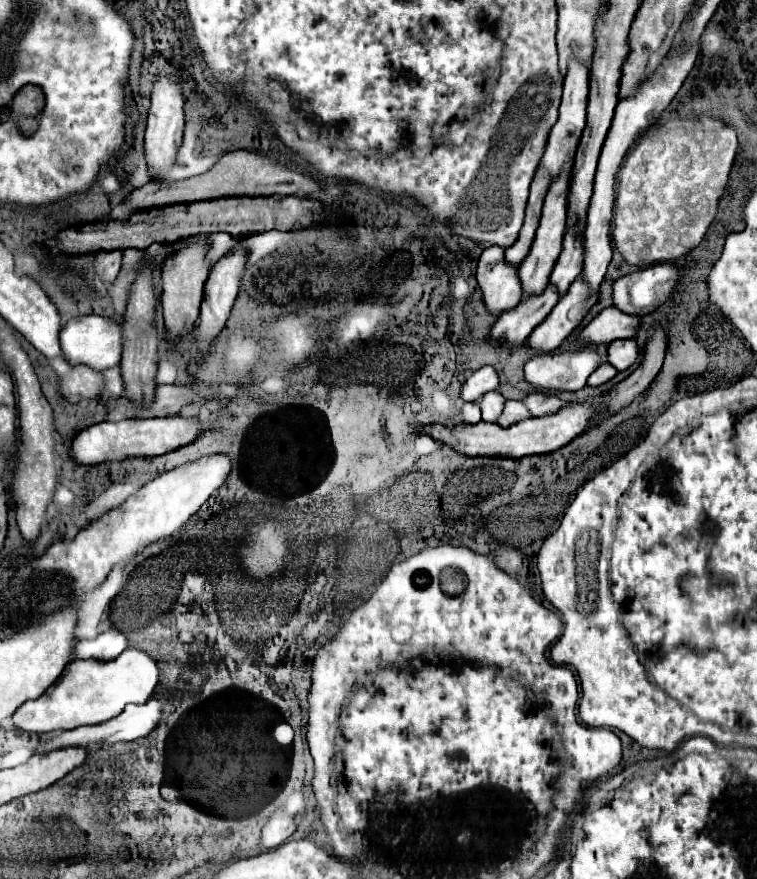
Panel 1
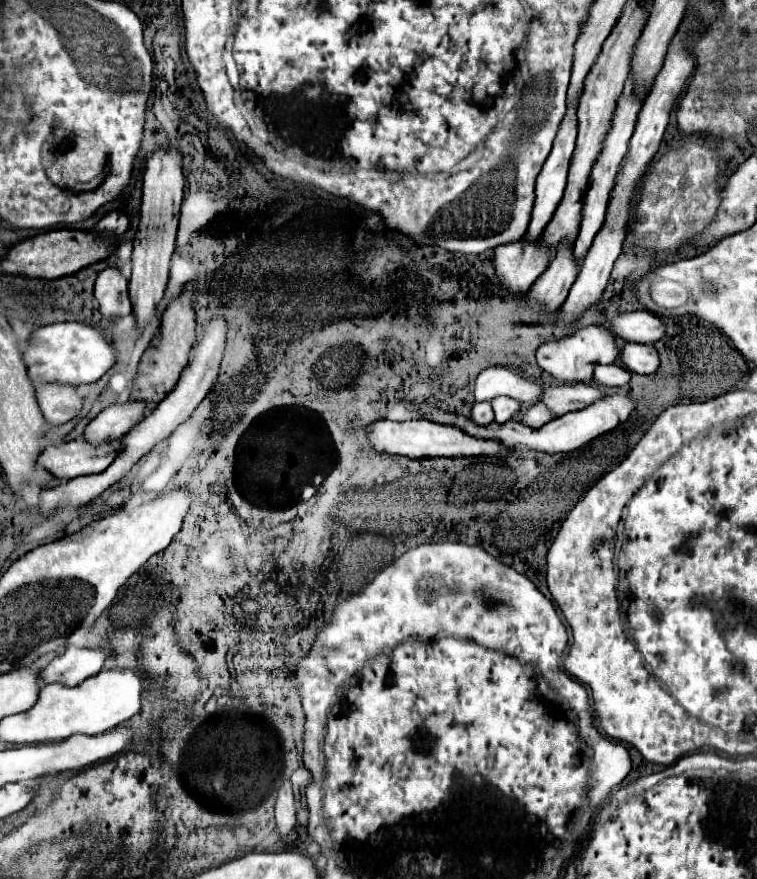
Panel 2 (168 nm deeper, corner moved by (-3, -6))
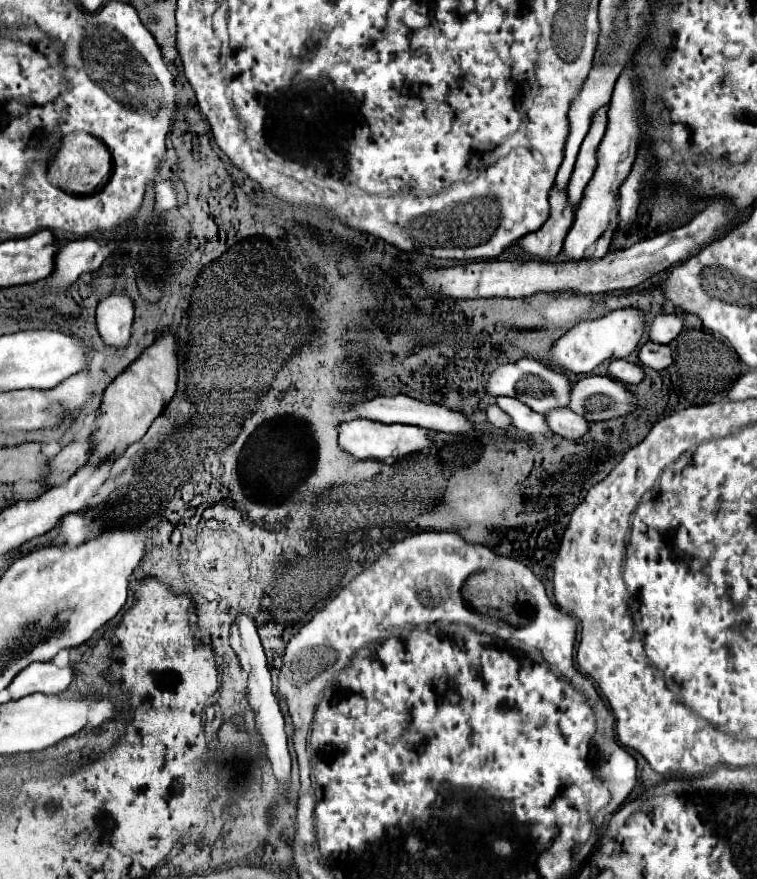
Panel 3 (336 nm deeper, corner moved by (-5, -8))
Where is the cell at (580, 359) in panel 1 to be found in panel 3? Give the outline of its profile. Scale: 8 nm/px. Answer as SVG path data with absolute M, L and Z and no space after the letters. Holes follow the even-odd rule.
M617 309L607 313L605 317L593 321L581 321L573 329L569 329L561 339L551 347L551 363L559 365L565 371L575 375L591 373L597 365L607 359L623 359L637 349L637 343L643 333L645 315L639 309Z

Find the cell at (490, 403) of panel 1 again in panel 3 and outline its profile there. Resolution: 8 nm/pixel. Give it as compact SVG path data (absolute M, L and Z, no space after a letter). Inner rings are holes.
M497 397L497 405L511 417L513 425L519 431L525 431L527 435L535 435L535 433L545 435L549 431L547 423L545 423L545 417L539 415L539 413L535 413L533 409L529 409L519 399L513 399L513 397Z

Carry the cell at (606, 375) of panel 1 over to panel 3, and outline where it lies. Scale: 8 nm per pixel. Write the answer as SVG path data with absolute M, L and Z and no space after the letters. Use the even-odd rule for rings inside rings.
M615 359L609 363L609 375L625 385L637 385L645 377L643 369L637 363L629 363L625 359Z

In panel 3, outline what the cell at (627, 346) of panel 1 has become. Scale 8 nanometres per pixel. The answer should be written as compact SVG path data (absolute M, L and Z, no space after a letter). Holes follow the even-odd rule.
M647 341L641 349L639 349L639 365L641 367L649 367L655 371L661 371L665 367L671 365L671 349L669 345L657 345Z

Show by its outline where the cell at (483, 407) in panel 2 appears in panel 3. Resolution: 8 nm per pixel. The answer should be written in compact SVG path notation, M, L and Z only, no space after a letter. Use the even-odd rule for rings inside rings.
M489 405L489 407L487 407L487 419L489 419L491 425L495 425L495 427L499 427L499 429L513 429L509 415L503 413L497 405Z

